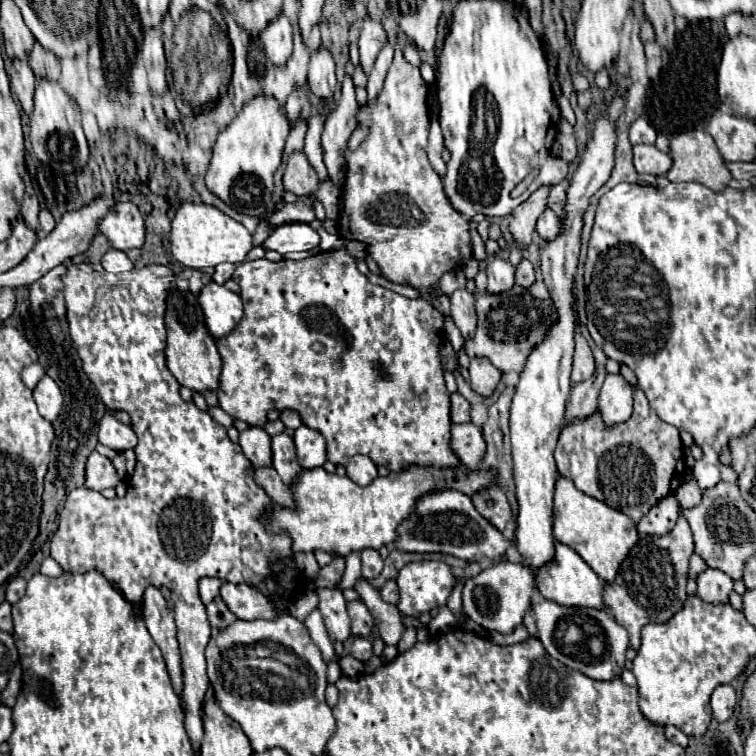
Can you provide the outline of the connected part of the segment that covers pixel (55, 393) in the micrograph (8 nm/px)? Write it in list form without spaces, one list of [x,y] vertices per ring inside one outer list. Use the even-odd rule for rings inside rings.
[[[44,376],[38,386],[34,388],[34,400],[36,400],[36,406],[40,410],[40,414],[54,422],[62,410],[62,392],[58,388],[58,384],[50,378],[50,376]]]

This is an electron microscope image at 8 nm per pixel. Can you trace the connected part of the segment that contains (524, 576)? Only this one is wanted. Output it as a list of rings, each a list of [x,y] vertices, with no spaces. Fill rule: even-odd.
[[[500,560],[492,568],[482,570],[478,576],[464,580],[462,602],[464,614],[472,618],[486,630],[496,630],[500,634],[510,634],[516,626],[522,624],[524,614],[530,608],[530,596],[536,586],[532,570],[510,560]]]

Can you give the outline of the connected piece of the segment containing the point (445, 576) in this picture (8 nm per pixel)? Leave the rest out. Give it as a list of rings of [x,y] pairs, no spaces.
[[[422,560],[406,564],[398,572],[396,584],[400,588],[398,610],[404,616],[418,616],[432,608],[446,606],[456,578],[446,562]]]

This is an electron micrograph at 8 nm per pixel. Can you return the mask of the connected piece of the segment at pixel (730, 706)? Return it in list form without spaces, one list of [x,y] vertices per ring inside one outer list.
[[[720,684],[714,688],[710,696],[710,706],[712,706],[712,718],[716,722],[726,722],[736,708],[736,692],[730,684]]]

